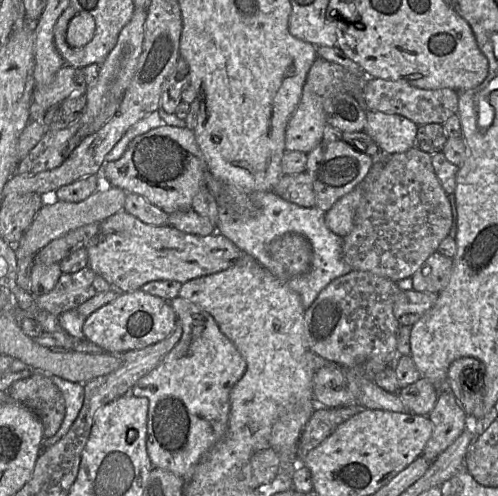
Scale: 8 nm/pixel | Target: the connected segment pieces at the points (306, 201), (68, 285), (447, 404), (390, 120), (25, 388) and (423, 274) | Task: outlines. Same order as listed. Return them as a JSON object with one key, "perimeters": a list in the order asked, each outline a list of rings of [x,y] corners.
{"perimeters":[[[[306,172],[283,175],[273,189],[279,197],[301,207],[315,206],[312,177]]],[[[85,267],[76,272],[62,273],[51,291],[34,297],[34,300],[38,308],[58,317],[63,312],[77,309],[96,294],[112,288],[102,276]]],[[[440,391],[428,418],[433,431],[422,456],[433,462],[467,427],[467,416],[450,392]]],[[[366,112],[365,132],[384,155],[405,152],[416,145],[418,126],[398,114]]],[[[41,373],[19,379],[7,389],[12,401],[30,410],[42,423],[44,439],[60,428],[65,412],[65,399],[51,379]]],[[[437,251],[431,254],[413,274],[412,290],[418,292],[440,293],[448,283],[453,259]]]]}

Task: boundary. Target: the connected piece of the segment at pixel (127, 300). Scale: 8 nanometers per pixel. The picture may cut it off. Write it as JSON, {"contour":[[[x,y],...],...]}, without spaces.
{"contour":[[[141,289],[122,292],[84,320],[82,331],[87,340],[111,354],[140,350],[168,337],[176,326],[176,314],[167,300]]]}

